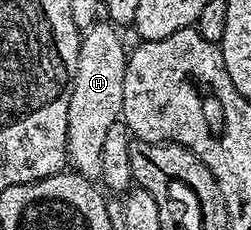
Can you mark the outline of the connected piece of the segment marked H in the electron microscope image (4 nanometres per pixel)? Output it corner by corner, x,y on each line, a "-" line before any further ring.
105,20
94,22
90,30
81,34
71,104
67,104
67,162
76,173
90,180
100,179
103,139
111,124
121,118
127,46
117,34
120,34
118,27

